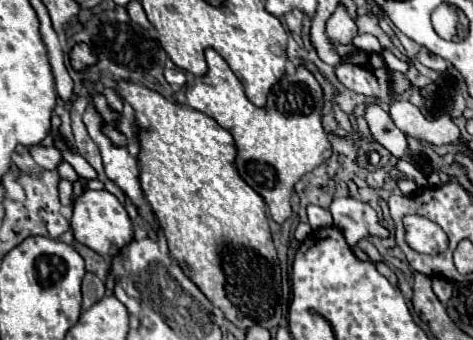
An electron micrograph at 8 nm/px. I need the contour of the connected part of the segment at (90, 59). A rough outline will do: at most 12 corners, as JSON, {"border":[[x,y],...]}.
{"border":[[74,44],[68,56],[76,72],[96,64],[88,44]]}

